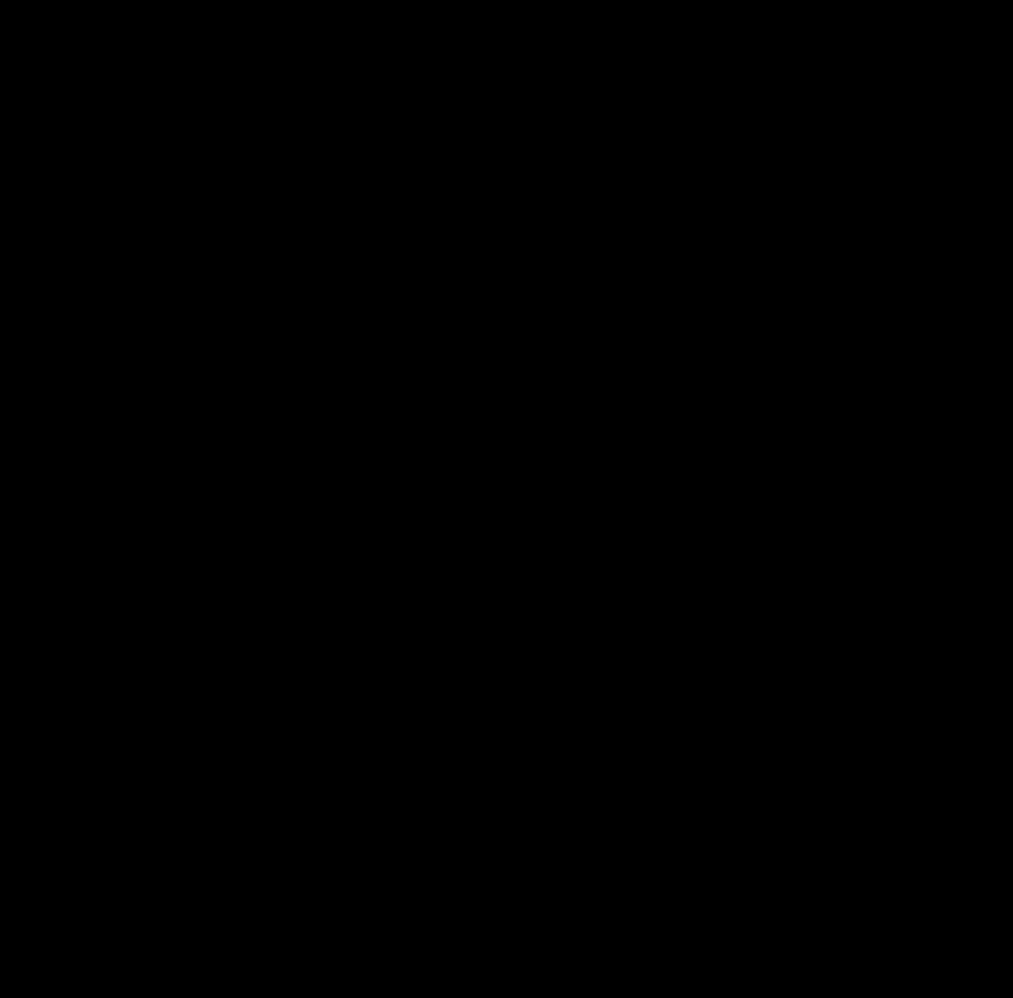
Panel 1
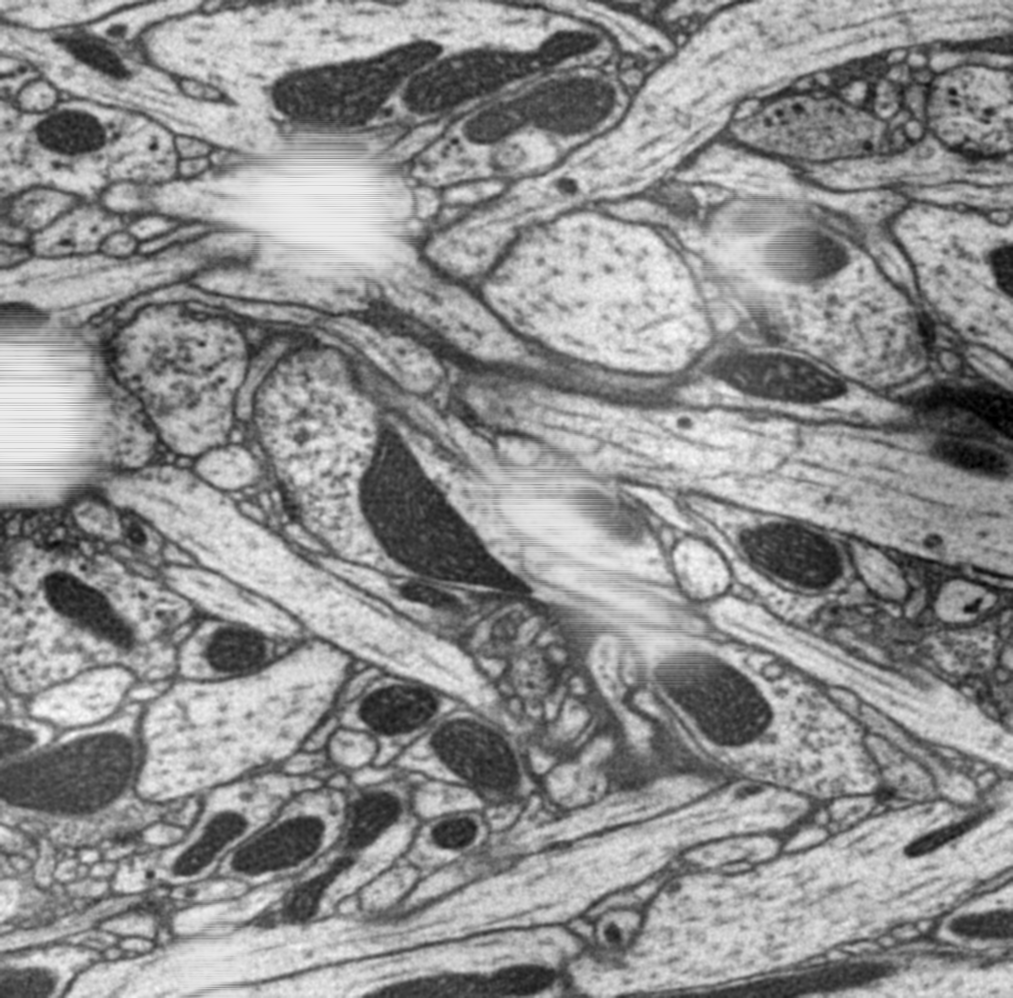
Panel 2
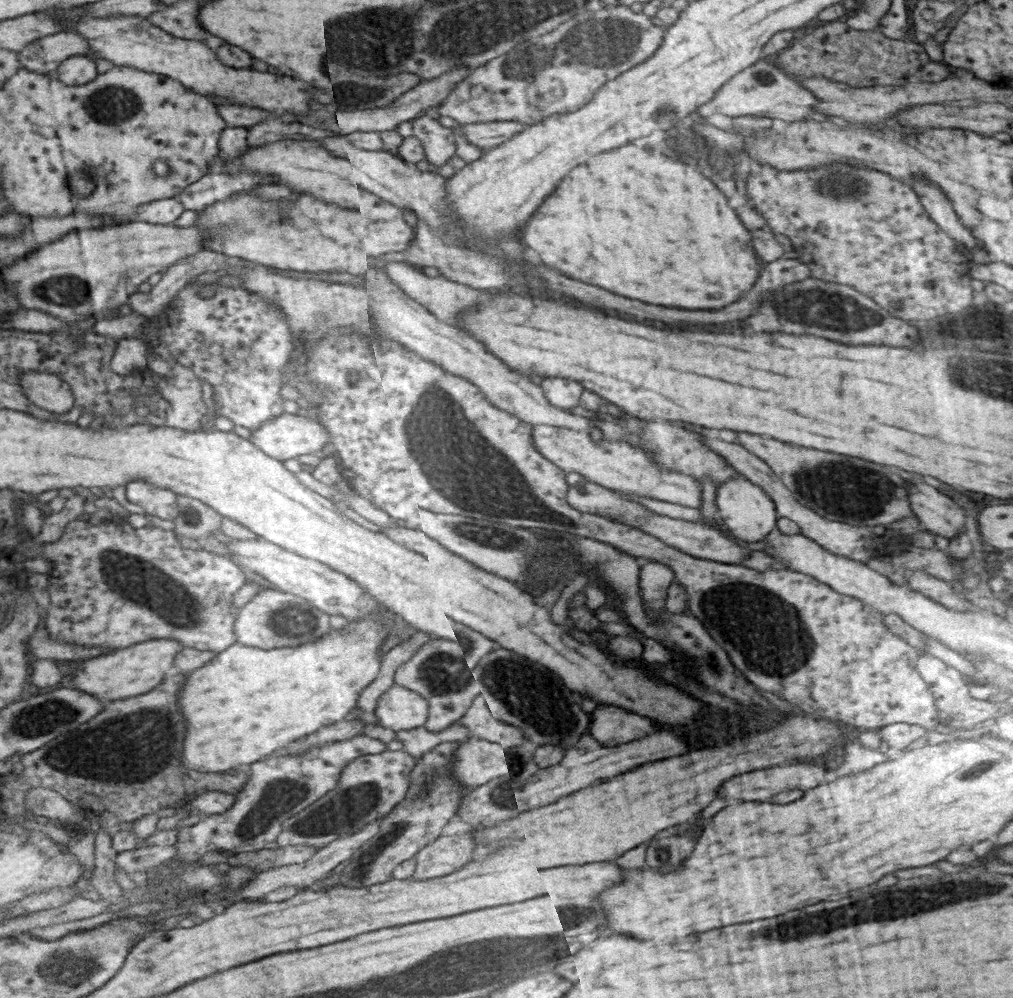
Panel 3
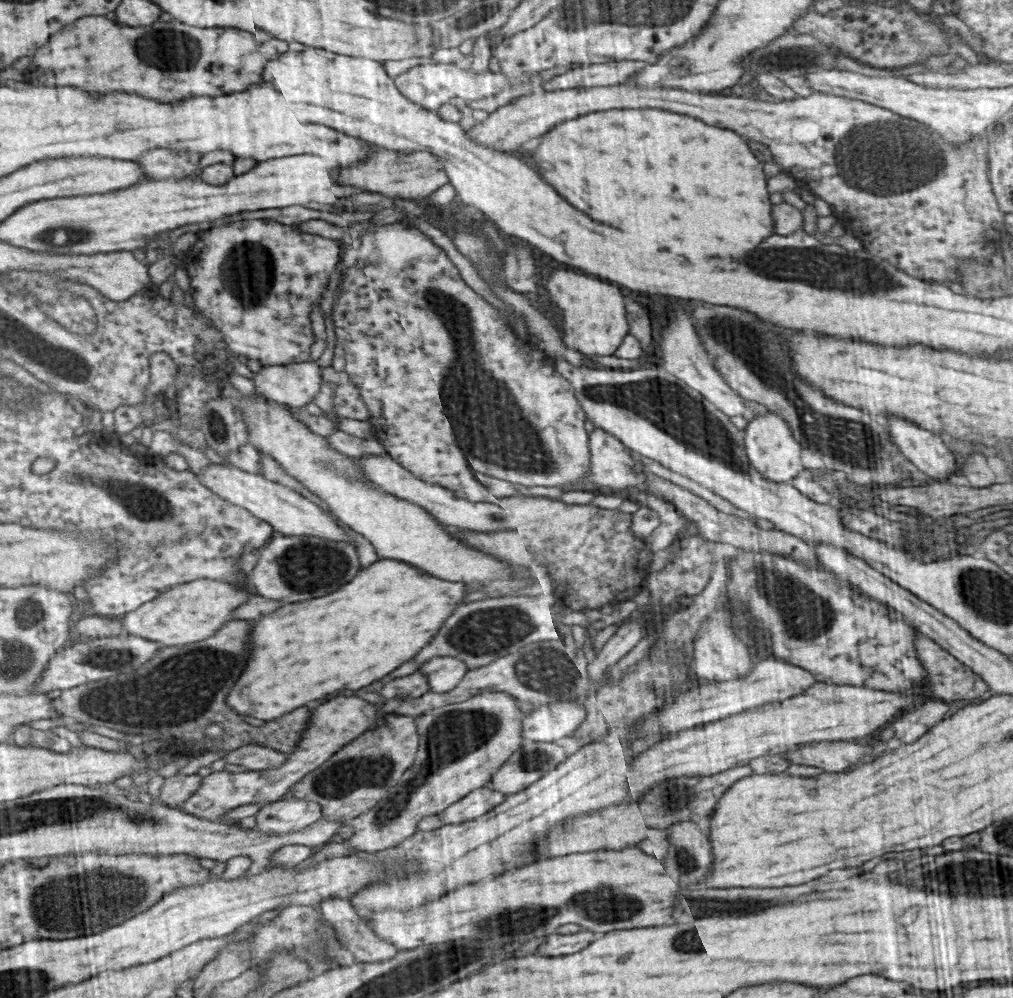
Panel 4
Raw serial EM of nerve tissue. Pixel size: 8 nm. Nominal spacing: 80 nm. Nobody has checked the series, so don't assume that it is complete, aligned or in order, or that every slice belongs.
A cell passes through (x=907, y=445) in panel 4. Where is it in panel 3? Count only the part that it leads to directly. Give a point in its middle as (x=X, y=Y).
(x=938, y=515)

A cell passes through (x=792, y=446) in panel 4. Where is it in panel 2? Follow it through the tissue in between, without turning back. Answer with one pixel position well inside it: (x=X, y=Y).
(x=701, y=573)

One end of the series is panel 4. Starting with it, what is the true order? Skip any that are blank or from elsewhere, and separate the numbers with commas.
4, 2, 3

